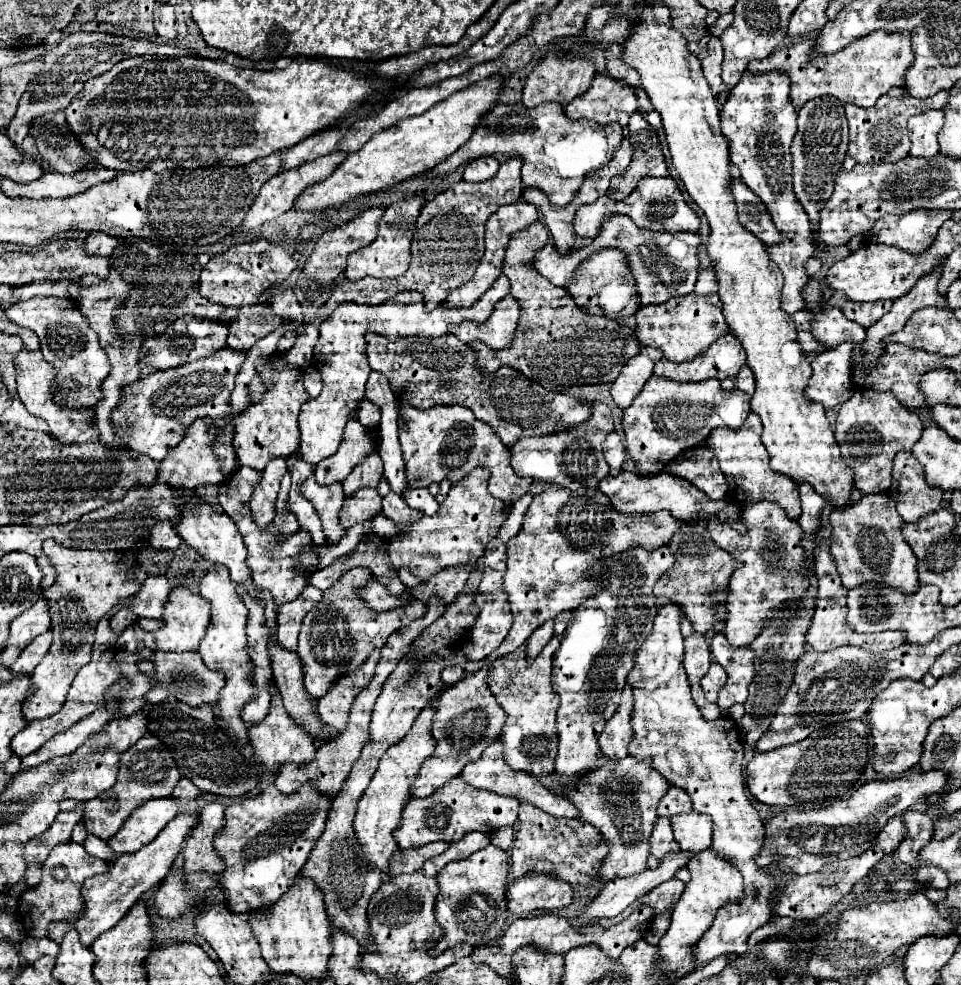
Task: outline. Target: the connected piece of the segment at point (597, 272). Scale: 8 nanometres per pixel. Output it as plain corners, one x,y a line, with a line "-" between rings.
601,249
595,251
589,259
581,261
577,271
573,271
573,279
567,283
567,289
579,307
593,315
609,317
613,321
621,321
641,307
635,279
629,271
627,255
617,249

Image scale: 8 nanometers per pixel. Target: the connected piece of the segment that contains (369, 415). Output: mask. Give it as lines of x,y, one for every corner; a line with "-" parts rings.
365,401
363,407
361,407
361,411
357,413
357,419
359,419
365,427
377,427
379,421
381,421
381,409
379,409
375,403

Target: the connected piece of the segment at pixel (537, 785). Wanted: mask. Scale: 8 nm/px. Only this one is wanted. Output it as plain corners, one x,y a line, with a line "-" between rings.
495,739
495,743
489,745
489,747
483,751
483,755
481,755
481,759
477,759
477,763
469,763
469,765
465,767
465,771
461,773
461,777
463,777
469,785
473,785
473,787
477,787
477,789
493,791
493,793
497,793
497,795
515,797
515,799
519,799
519,801
529,801
529,803
537,805
539,809
543,809
545,813
551,813
551,815
555,815
555,817
579,819
577,807
575,807
569,799
563,799
563,797
553,795
553,793
551,793
545,785
541,785
541,781
535,779
533,775
529,775
529,773
525,773
525,771
515,771
515,769
511,769
511,767
505,763
505,759
503,759
503,747
501,747
501,741
499,741
499,739

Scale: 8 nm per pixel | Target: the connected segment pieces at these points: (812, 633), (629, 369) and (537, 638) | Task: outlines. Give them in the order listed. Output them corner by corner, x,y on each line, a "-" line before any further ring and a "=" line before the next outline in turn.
831,537
825,539
823,543
817,543
817,551
815,551
815,573
817,573
817,581
819,581
819,591
817,591
815,615
813,615
809,633
807,633
807,645
811,645
813,651
831,651
841,645
859,645
869,651
885,651
885,649
893,649
893,647
903,645
905,635
901,635
897,631
885,631
881,635
859,635
853,629
849,629
849,625
845,623
847,589
841,583
835,559
829,553
829,545
831,545
=
643,347
637,357
629,359
619,377
611,383
611,397
619,409
629,407
633,399
639,395
641,387
647,383
647,379
653,375
653,365
663,359
661,351
653,347
=
547,621
543,623
527,641
529,645
529,659
535,659
537,653
547,645
547,641
551,639
551,633
553,633
553,621

